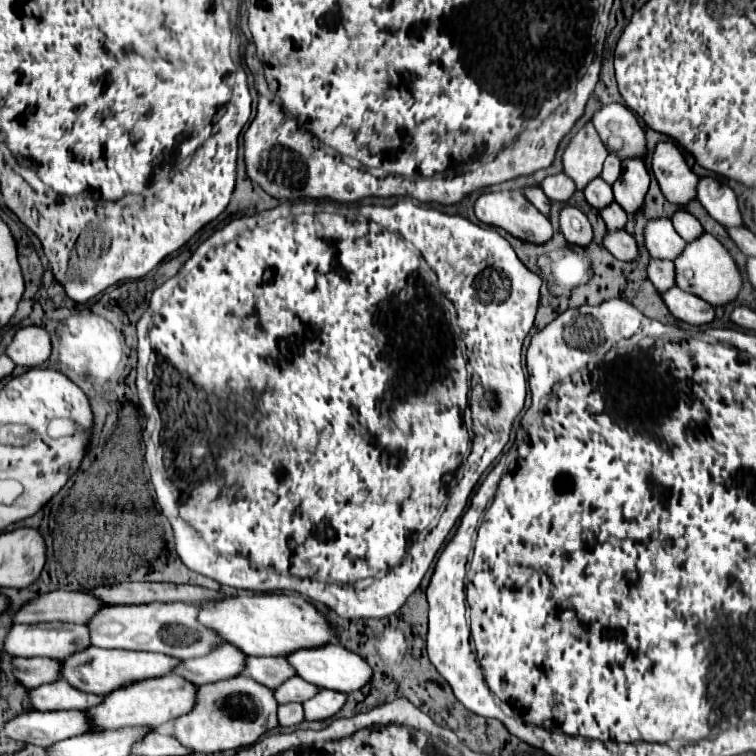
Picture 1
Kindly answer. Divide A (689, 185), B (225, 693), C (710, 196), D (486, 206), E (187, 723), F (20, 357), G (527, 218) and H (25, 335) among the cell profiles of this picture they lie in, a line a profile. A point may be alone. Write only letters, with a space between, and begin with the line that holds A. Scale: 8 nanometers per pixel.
A
B E
C
D G
F H

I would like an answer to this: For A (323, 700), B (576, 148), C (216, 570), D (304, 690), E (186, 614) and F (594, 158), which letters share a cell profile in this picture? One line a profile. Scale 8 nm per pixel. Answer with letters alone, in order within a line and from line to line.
A
B F
C
D
E

